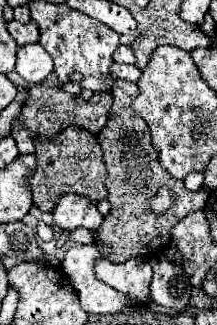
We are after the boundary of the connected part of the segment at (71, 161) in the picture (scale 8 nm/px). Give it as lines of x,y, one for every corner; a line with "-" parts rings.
67,127
55,137
41,137
35,141
35,157
37,167
31,175
31,191
33,203
39,211
51,211
53,203
63,193
77,193
91,203
99,203
107,199
107,169
103,161
103,149
99,145
99,137
89,133
87,129

